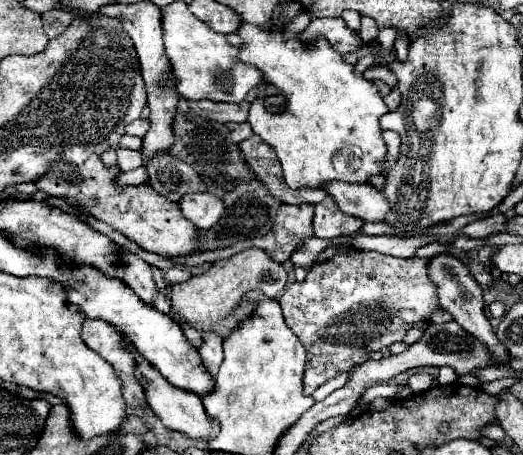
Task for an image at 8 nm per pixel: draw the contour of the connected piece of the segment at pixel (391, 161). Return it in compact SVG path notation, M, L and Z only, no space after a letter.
M383 131L383 141L387 143L387 155L383 161L383 175L391 171L391 167L397 163L399 159L399 149L401 149L401 137L395 131Z

